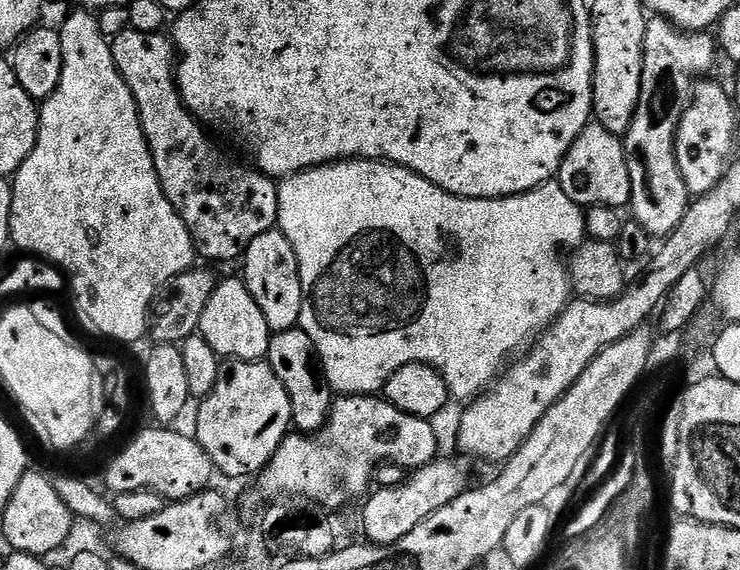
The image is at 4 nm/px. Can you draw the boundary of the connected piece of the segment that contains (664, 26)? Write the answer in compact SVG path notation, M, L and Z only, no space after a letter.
M653 15L646 26L640 105L630 130L622 139L624 161L628 163L632 178L630 216L653 238L667 238L678 222L682 222L690 203L682 170L678 170L676 131L698 81L707 77L716 64L718 44L710 37L708 32L683 32L657 15Z

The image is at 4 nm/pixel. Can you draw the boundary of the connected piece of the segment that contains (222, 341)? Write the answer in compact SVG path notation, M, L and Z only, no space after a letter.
M240 278L221 279L217 283L210 302L206 302L200 315L198 332L210 342L210 346L214 346L220 357L230 360L264 360L273 337L266 326L266 318L262 318L262 310L258 310L258 302L254 302L250 290Z

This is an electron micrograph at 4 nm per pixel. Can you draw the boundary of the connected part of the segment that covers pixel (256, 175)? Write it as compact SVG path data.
M130 26L111 45L112 60L136 100L142 134L150 146L164 197L186 222L197 253L208 260L239 261L258 234L277 227L277 181L255 166L244 169L211 140L209 129L184 104L176 85L176 45L163 31L148 32Z

